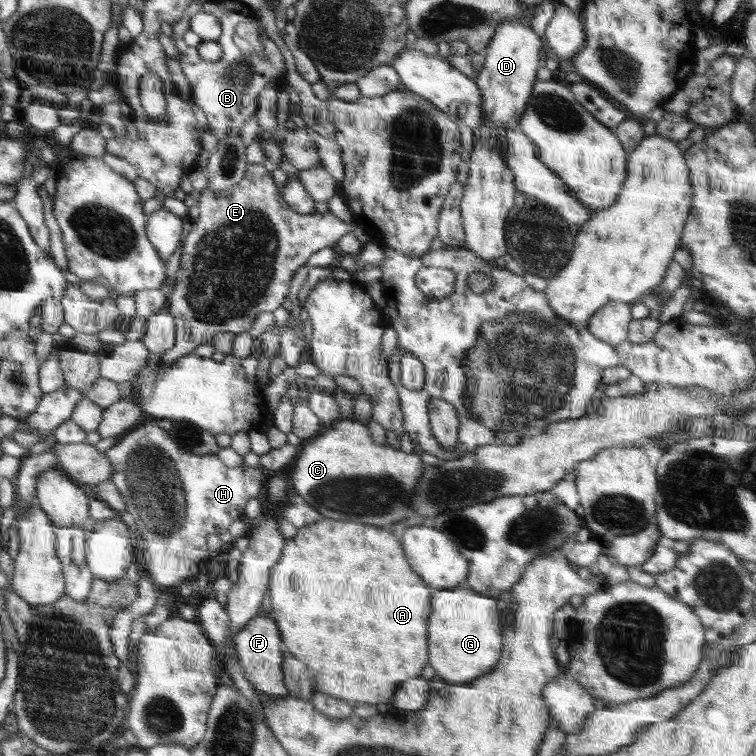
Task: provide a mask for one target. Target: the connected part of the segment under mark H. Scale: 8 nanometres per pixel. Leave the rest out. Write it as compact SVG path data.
M155 421L135 426L122 435L105 455L112 466L110 480L118 487L126 501L126 512L134 518L133 531L138 528L146 549L142 553L141 574L150 577L161 589L186 587L194 582L200 561L211 557L206 546L208 534L220 535L228 531L235 520L244 515L245 504L255 497L266 482L268 474L262 469L238 466L226 467L216 455L196 456L184 452L168 431L156 426Z

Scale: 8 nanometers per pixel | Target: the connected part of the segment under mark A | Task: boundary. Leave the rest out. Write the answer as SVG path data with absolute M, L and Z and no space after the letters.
M324 518L300 527L292 539L284 545L280 560L270 573L272 617L277 624L285 651L292 653L314 672L314 682L320 682L320 692L348 701L350 705L391 703L400 684L411 678L420 677L422 668L429 663L428 625L431 613L430 600L434 590L410 568L396 536L376 526L362 526L356 522Z

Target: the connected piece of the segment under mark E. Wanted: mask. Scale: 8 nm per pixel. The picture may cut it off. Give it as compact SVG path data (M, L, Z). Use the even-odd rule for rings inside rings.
M248 163L244 178L219 197L215 197L211 190L203 189L196 204L200 215L197 221L192 221L192 230L183 240L176 284L168 298L169 311L176 324L174 347L153 361L158 369L166 371L180 358L193 353L198 346L213 343L219 333L232 332L238 335L247 332L260 312L272 312L282 307L297 270L317 250L335 249L344 233L353 232L363 246L373 241L366 230L343 222L330 211L323 214L298 214L293 211L284 202L272 179L272 173L262 163Z

